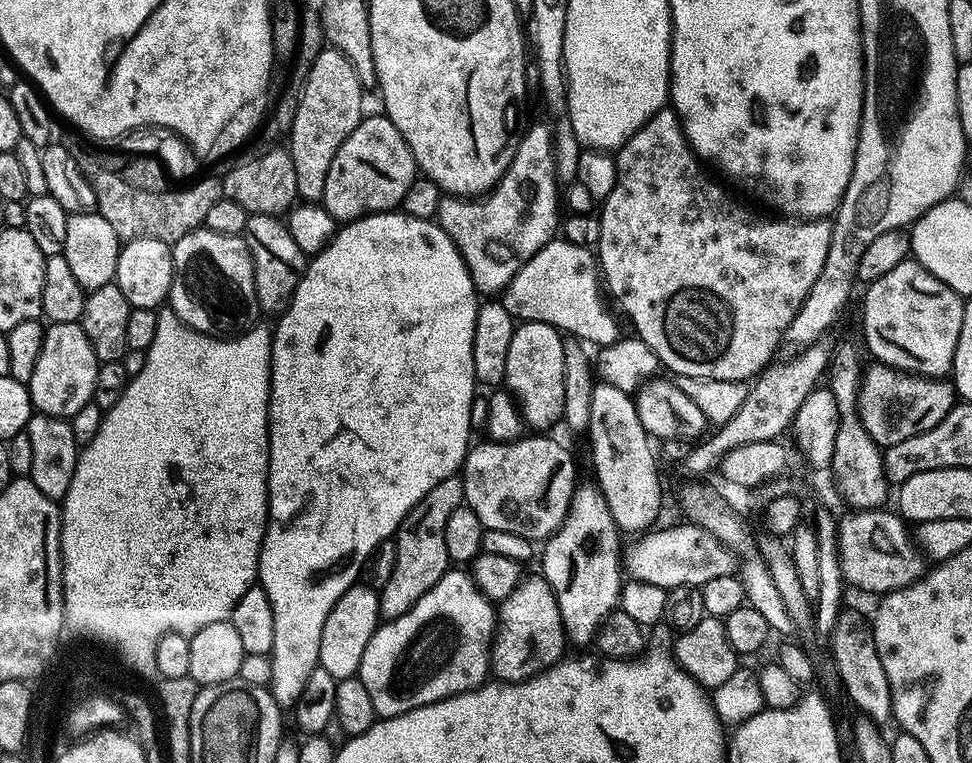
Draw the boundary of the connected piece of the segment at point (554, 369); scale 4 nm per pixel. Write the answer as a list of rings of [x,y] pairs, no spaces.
[[[523,321],[510,338],[510,355],[506,358],[506,384],[520,399],[523,421],[534,430],[546,430],[550,424],[560,424],[564,415],[566,382],[564,360],[565,337],[562,332],[546,322]]]

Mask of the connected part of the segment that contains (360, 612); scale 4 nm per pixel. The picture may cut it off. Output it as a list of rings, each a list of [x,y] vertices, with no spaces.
[[[357,582],[352,585],[352,588],[346,592],[338,603],[334,606],[334,610],[330,612],[326,618],[326,626],[322,628],[322,646],[320,647],[320,667],[325,668],[329,674],[334,674],[336,681],[351,680],[360,671],[360,663],[362,662],[362,654],[366,654],[366,646],[370,646],[370,638],[375,634],[377,628],[382,623],[382,617],[380,614],[380,598],[377,589],[368,587],[367,583]]]

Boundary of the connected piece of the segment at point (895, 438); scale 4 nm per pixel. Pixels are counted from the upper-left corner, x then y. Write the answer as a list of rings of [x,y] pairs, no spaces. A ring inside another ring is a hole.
[[[881,364],[874,367],[861,381],[858,407],[867,433],[883,449],[936,427],[956,404],[955,387],[949,381],[930,383]]]

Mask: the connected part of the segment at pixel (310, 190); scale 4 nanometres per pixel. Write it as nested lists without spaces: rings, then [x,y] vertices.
[[[326,46],[320,51],[301,88],[304,89],[299,89],[298,110],[290,129],[290,151],[294,158],[295,173],[298,174],[296,190],[301,197],[320,198],[326,190],[326,178],[330,174],[334,156],[338,154],[338,146],[350,138],[366,115],[366,90],[359,82],[350,57],[333,46]]]

